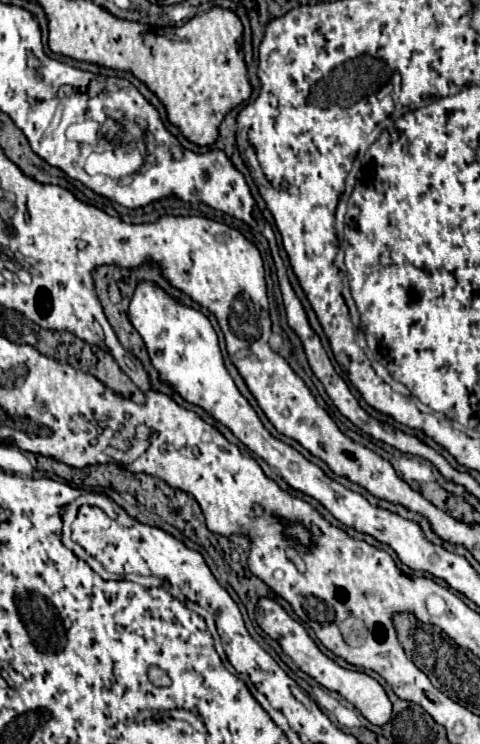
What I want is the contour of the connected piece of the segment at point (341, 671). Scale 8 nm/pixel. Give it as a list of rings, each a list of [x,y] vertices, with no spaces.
[[[262,598],[256,606],[256,622],[258,626],[272,638],[280,638],[280,646],[284,650],[286,656],[292,658],[292,662],[302,670],[306,672],[308,676],[312,676],[314,680],[318,680],[324,688],[332,690],[332,692],[338,692],[342,698],[346,698],[350,704],[356,706],[356,710],[372,724],[376,726],[384,726],[390,716],[392,716],[392,702],[390,698],[386,696],[384,688],[368,674],[364,672],[358,672],[358,670],[348,670],[348,668],[342,668],[338,666],[334,660],[330,660],[328,656],[324,656],[320,652],[320,648],[316,646],[316,642],[308,636],[306,628],[302,624],[298,624],[294,618],[288,616],[288,612],[284,612],[284,608],[280,604],[276,604],[274,600],[268,600],[268,598]]]

